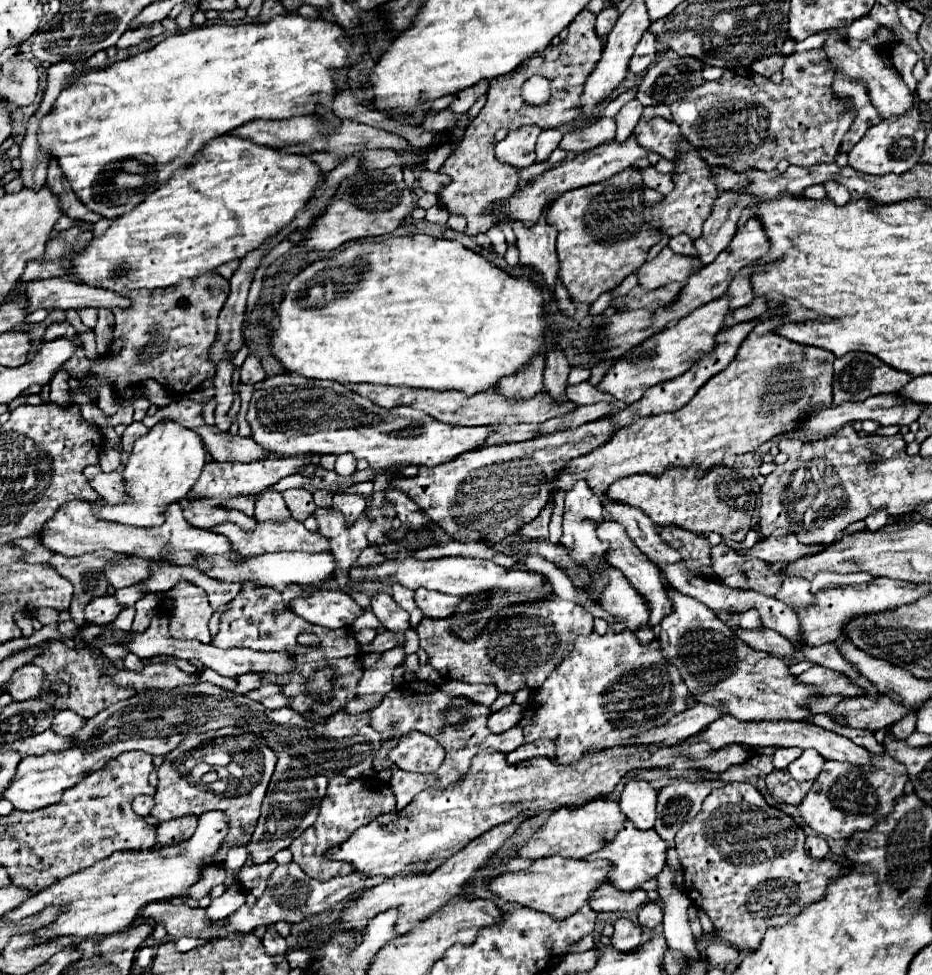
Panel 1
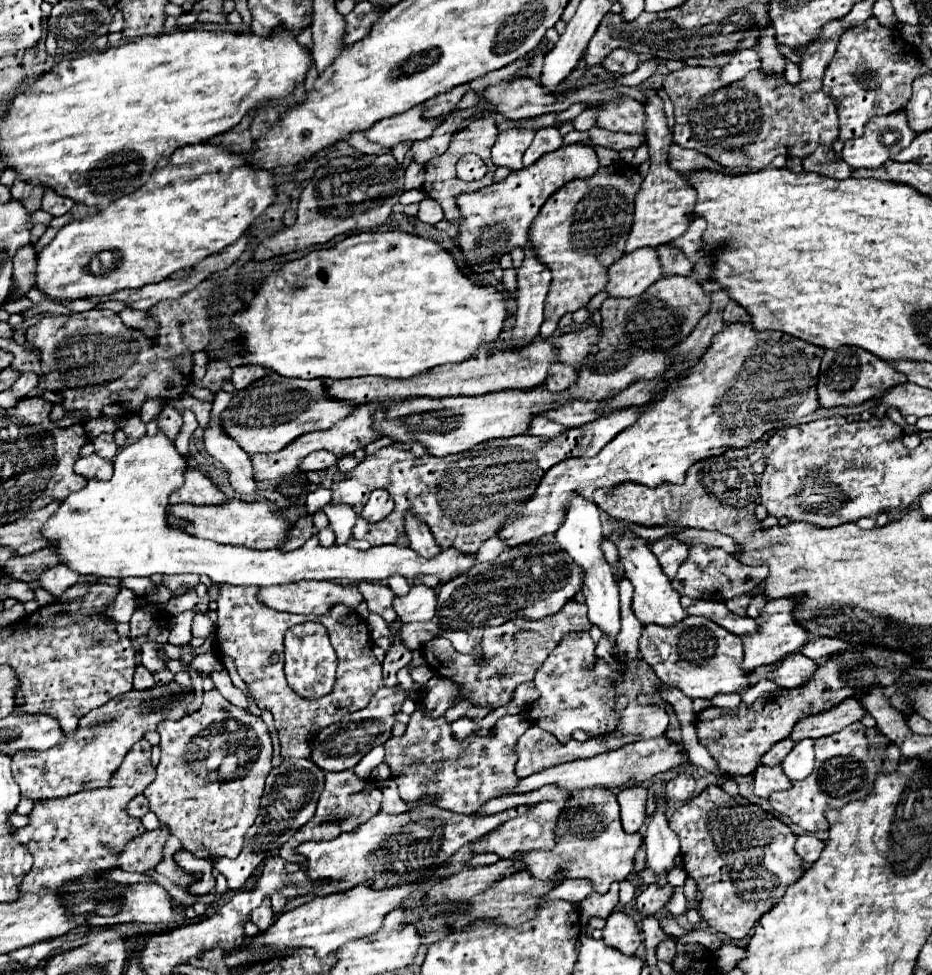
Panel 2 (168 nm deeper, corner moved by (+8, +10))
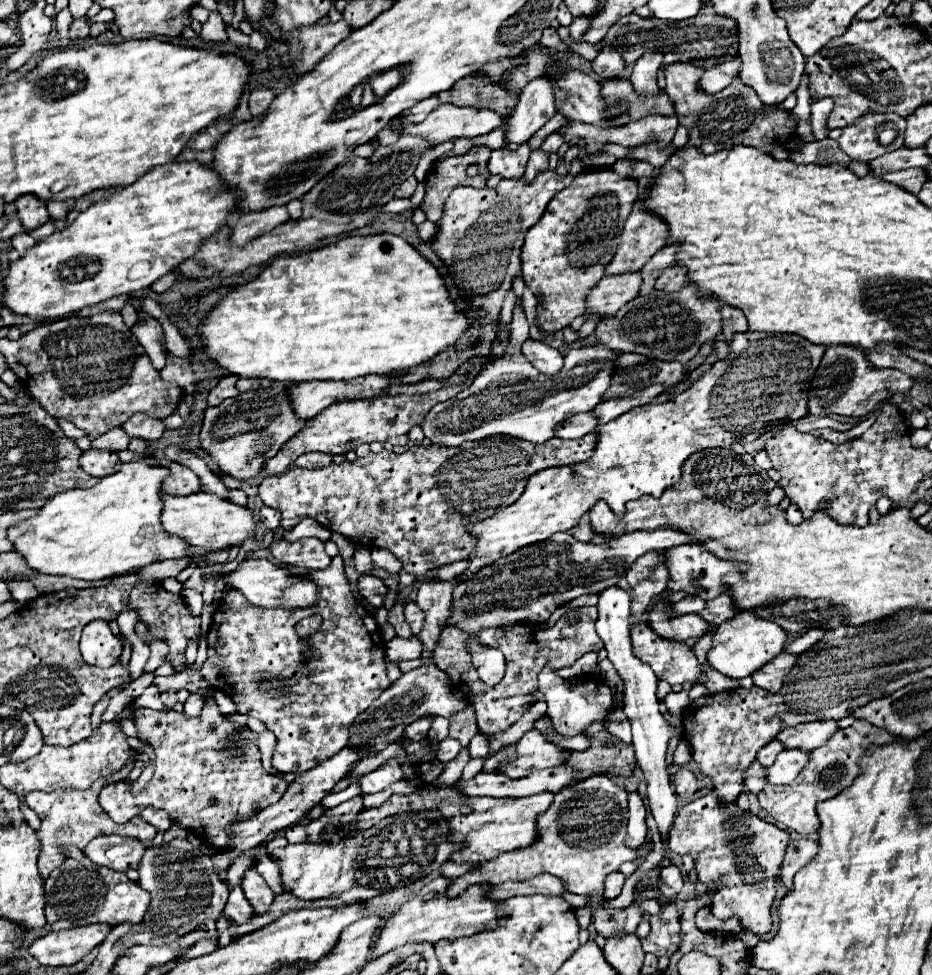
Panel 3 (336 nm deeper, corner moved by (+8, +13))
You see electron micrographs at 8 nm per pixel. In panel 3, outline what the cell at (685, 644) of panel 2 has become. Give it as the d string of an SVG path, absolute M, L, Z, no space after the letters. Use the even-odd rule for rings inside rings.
M639 622L631 628L631 640L633 640L635 656L641 662L649 664L653 668L653 672L657 674L657 678L667 680L671 686L685 684L685 682L695 682L705 674L705 666L699 664L699 660L695 656L695 646L675 642L675 640L663 640L661 636L655 636L655 632L651 632L651 626L647 622Z

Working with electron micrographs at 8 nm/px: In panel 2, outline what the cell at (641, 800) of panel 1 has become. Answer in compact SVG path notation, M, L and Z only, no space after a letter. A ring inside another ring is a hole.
M629 787L619 791L617 795L621 805L621 823L627 833L637 833L645 823L645 803L647 789L645 787Z

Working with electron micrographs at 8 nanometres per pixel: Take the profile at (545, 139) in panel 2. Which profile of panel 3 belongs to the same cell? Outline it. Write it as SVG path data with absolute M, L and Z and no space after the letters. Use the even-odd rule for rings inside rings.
M541 148L533 150L531 156L529 156L529 162L527 162L527 170L525 170L525 178L527 180L533 180L537 172L541 170L547 170L549 168L549 154L541 152Z

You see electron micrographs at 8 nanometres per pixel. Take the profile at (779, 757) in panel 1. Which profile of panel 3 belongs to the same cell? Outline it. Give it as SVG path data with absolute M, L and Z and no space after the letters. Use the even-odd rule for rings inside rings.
M773 740L771 744L767 744L765 748L759 750L757 760L759 760L763 766L771 766L771 764L775 762L775 756L777 756L781 750L783 750L783 744L779 744L777 740Z

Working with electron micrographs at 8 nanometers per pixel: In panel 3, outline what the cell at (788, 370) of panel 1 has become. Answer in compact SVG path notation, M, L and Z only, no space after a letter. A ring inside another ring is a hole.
M751 332L735 334L729 342L729 354L723 360L719 360L715 352L709 354L707 360L697 366L687 376L687 380L683 380L683 384L687 386L683 392L673 394L673 398L669 394L659 396L655 404L647 404L647 408L633 408L631 412L625 412L613 422L597 428L599 440L595 446L595 454L589 460L571 466L545 468L543 472L537 472L529 478L525 492L515 504L499 510L491 518L471 524L469 532L475 534L479 540L475 550L469 554L471 564L463 574L463 580L471 578L479 568L493 564L501 556L515 552L517 548L547 540L555 532L567 532L569 528L577 526L579 518L597 500L605 500L609 508L621 516L625 510L625 502L629 500L637 500L643 494L659 498L667 486L673 486L681 480L683 462L699 450L729 448L733 444L753 442L765 432L775 432L783 424L807 416L807 384L811 384L811 376L815 374L821 362L825 346L815 346L795 334L769 334L765 338L751 338L749 334Z

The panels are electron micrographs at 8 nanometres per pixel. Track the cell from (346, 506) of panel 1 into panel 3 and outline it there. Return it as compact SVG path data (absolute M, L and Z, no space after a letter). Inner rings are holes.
M337 555L333 558L331 566L325 570L317 570L315 574L309 572L307 578L315 580L319 586L319 602L311 608L277 608L265 610L247 602L241 592L227 590L221 598L213 614L211 628L207 632L207 662L201 668L203 678L209 682L211 688L223 690L231 696L237 704L237 712L255 716L267 724L267 728L277 736L277 748L273 754L273 766L279 772L295 772L303 774L325 760L329 760L335 752L345 748L349 732L347 728L353 724L357 714L367 710L375 698L391 684L385 672L385 642L381 638L381 630L375 622L375 616L365 610L353 596L349 588L349 580L343 570L343 558ZM319 614L323 624L317 632L311 634L313 656L309 664L301 664L301 642L295 634L297 620L305 616Z

